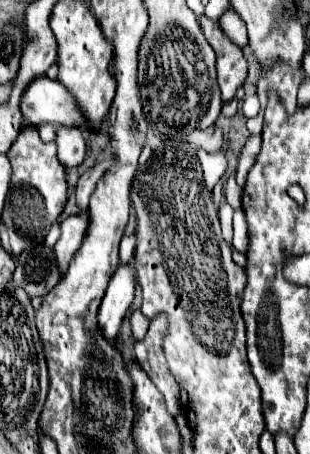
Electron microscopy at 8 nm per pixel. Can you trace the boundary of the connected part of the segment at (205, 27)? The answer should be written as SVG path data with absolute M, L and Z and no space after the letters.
M200 16L200 26L208 44L216 52L218 86L222 90L222 100L228 102L236 96L238 86L242 86L246 80L246 60L242 56L242 50L222 34L218 22Z

